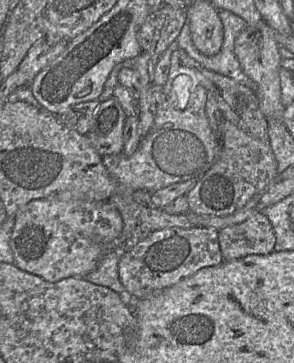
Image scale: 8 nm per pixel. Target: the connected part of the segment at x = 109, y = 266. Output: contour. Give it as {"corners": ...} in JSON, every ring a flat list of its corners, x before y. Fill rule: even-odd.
{"corners":[[124,244,105,254,97,267,84,278,94,284,107,287,121,295,126,296,126,290,120,281,118,264,124,252]]}

